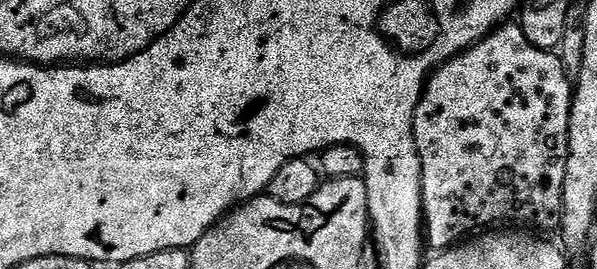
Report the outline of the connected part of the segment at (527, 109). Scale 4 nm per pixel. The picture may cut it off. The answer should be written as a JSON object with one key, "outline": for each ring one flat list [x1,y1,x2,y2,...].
{"outline":[[504,23,492,30,488,36,476,42,471,49,464,50,459,57,452,58,451,61,444,62,439,69,433,72,428,79,428,84,424,86,424,93,420,96,418,107,414,111,414,139,420,152,420,162,422,163,422,203,424,204,424,227,426,241,429,246,433,245,433,250,443,251,452,248,453,245,461,244,465,239,479,234,481,231,491,230,493,227,527,227,532,231,544,231,540,229,559,230,562,219,562,179,566,179,566,159,568,158,568,128,570,127,570,111,572,110,572,91,574,88,573,78,567,69,564,68,564,61,555,52,547,49,534,47,526,39,526,35,520,30,519,24]]}

